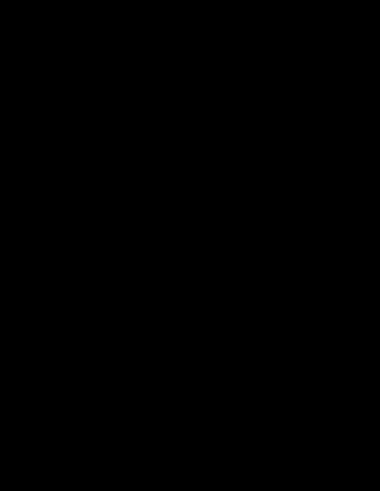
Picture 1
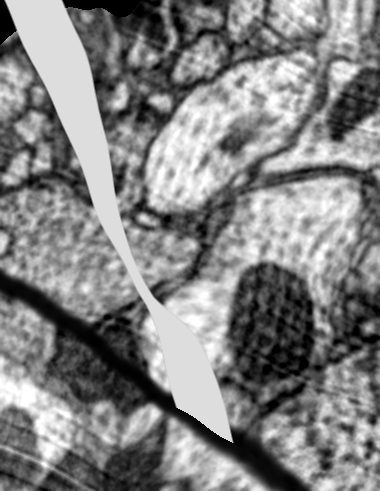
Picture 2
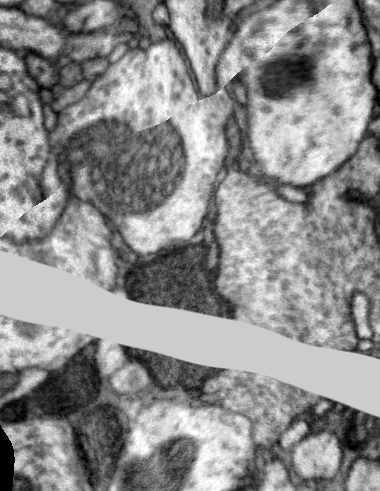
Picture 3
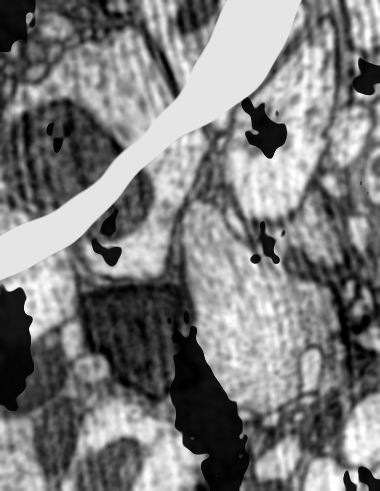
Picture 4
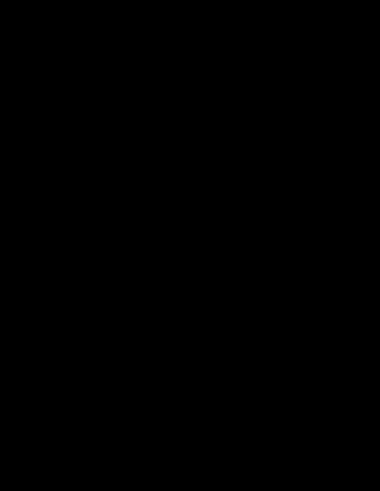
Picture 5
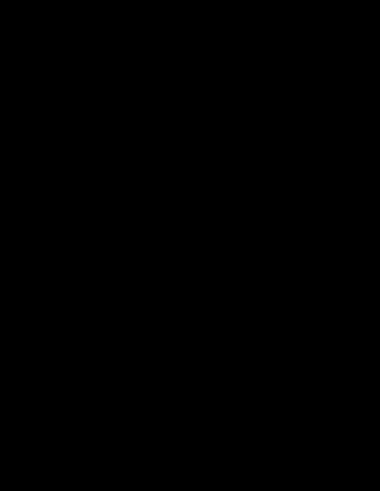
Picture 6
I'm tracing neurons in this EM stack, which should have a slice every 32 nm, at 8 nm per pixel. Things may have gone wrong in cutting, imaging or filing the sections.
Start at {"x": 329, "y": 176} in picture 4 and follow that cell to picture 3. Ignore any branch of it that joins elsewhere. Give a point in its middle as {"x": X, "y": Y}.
{"x": 379, "y": 127}

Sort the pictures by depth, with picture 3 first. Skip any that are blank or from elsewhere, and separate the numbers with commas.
3, 2, 4

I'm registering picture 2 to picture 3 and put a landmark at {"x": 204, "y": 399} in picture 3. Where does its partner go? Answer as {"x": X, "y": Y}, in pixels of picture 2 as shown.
{"x": 40, "y": 370}

